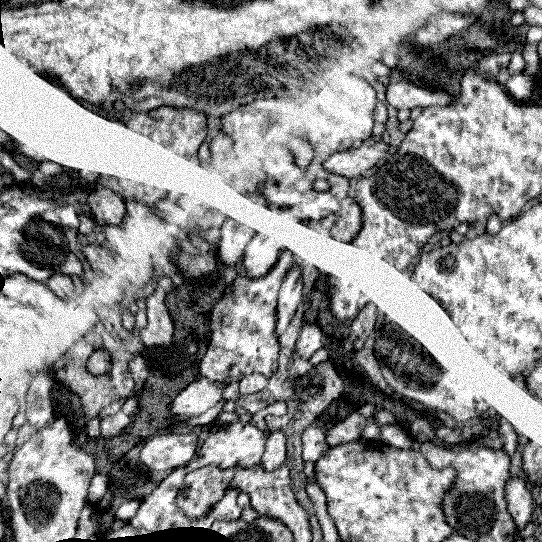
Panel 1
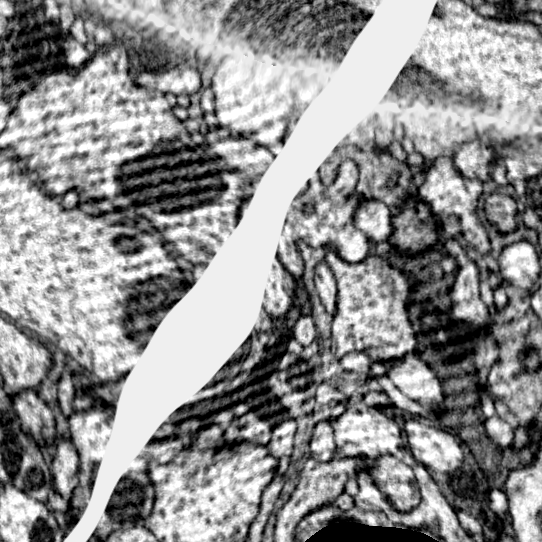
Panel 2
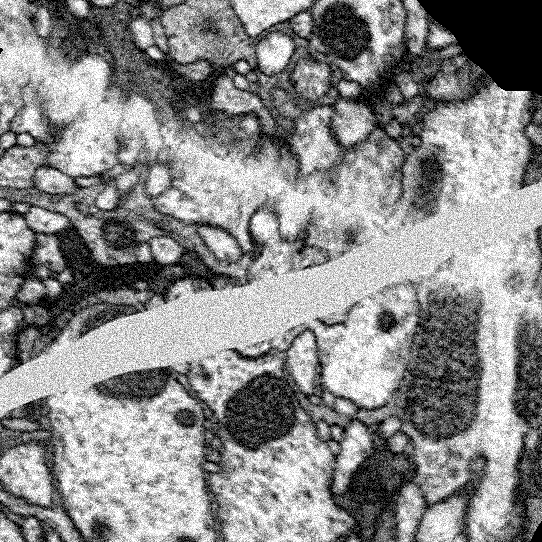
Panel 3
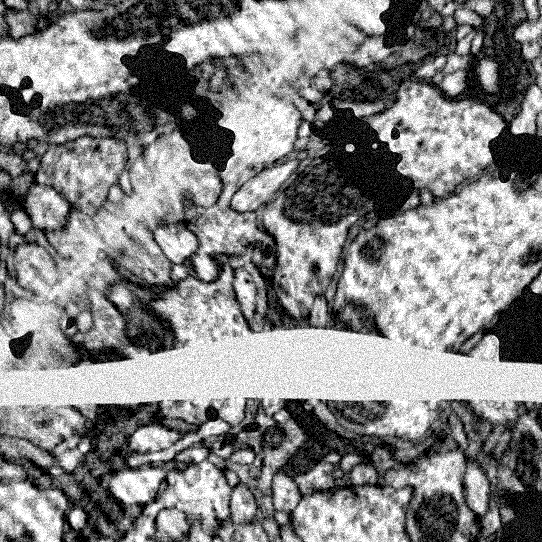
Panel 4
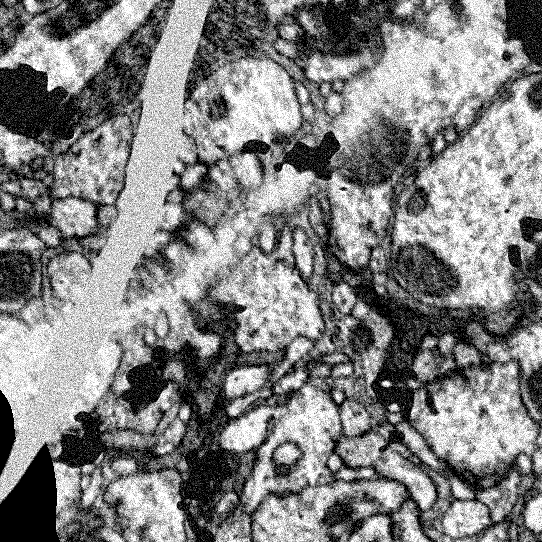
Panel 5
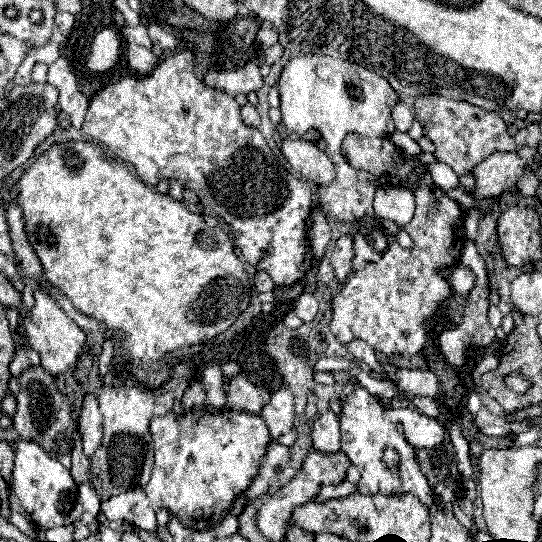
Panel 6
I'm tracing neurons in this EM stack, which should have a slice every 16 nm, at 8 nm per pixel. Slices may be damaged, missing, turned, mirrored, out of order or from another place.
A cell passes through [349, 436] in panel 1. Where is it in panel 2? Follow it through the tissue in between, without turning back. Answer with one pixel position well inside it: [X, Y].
[252, 430]

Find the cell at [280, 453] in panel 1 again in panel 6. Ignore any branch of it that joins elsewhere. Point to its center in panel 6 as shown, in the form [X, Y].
[325, 435]

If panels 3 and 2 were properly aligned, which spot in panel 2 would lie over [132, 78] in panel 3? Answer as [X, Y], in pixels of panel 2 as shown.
[455, 414]

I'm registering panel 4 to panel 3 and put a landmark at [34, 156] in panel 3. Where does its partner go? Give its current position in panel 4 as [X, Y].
[227, 531]

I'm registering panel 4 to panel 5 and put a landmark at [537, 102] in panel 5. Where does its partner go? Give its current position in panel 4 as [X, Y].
[520, 190]

